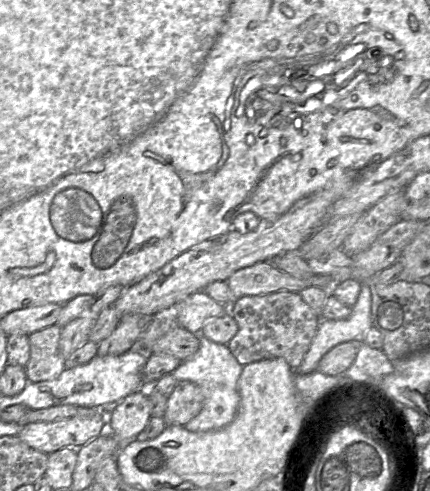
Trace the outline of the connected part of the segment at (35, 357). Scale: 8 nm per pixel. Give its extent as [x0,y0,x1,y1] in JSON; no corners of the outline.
[25,324,66,382]

